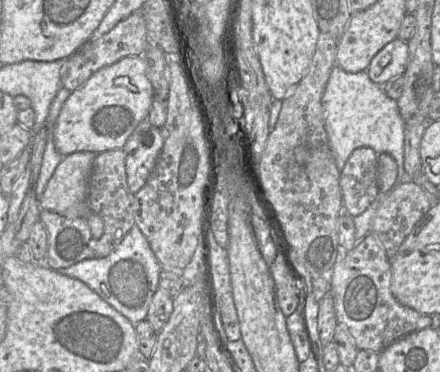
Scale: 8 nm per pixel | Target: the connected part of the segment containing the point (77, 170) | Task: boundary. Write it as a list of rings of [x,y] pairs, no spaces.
[[[79,151],[64,156],[56,167],[42,194],[39,205],[42,210],[49,210],[69,218],[86,218],[94,239],[104,233],[103,219],[89,208],[88,179],[96,153]]]

